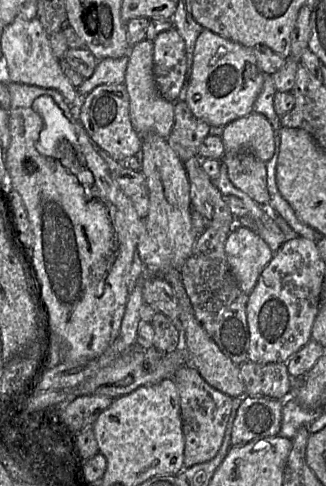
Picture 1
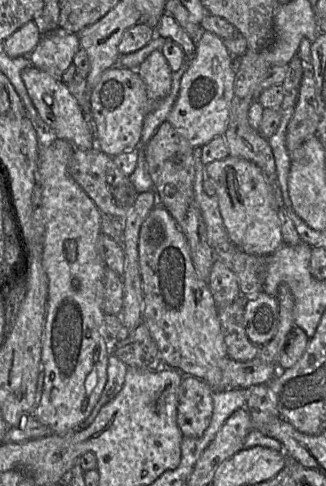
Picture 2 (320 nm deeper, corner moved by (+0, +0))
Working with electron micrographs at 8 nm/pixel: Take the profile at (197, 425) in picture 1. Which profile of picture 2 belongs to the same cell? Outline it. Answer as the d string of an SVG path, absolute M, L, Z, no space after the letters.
M184 376L177 394L177 425L184 437L200 438L208 428L213 389L203 380Z

